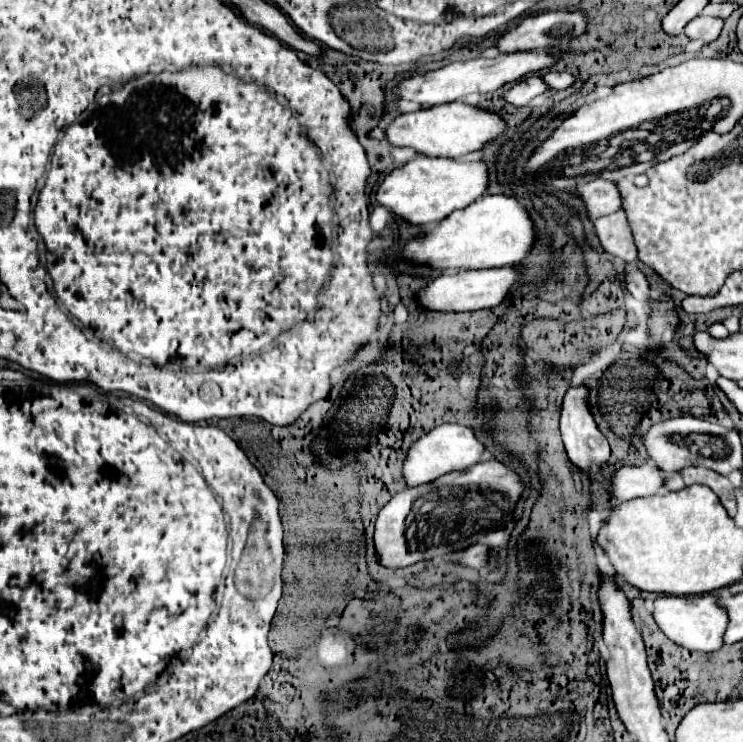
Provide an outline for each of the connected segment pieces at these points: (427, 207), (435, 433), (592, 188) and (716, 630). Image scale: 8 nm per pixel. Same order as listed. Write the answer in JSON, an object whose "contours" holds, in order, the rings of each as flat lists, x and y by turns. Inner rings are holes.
{"contours":[[[419,155,409,163,395,167,391,173,387,173,375,197,383,207,393,211,399,219,417,227,425,227,439,223,455,209,467,207,471,201,483,197,485,187,487,187,487,167,481,161,461,163,455,159]],[[445,423,439,427,433,427,429,433,421,435,415,443,411,443,401,477,407,487,419,487,423,483,431,483,439,479,441,475,447,475,451,471,467,469,475,463,479,463,485,457,483,445,475,439,475,433,469,427,461,427,455,423]],[[595,179,595,181,579,185,575,189,575,197,579,197,583,201,587,217,591,221,595,221,603,215,615,213,621,205,621,201,617,199,619,193,613,187,613,181,603,181,603,179]],[[717,593,707,595,661,595,653,601,653,619,667,639,689,651,717,651,723,645,723,633,727,629,727,613,717,605]]]}

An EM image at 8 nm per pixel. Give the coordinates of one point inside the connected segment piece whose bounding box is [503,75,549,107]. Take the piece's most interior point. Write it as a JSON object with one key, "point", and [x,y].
{"point":[523,91]}

